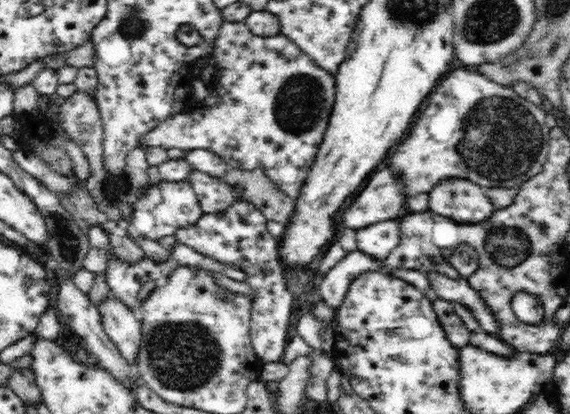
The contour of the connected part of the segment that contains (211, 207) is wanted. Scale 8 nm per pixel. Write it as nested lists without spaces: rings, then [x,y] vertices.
[[[191,167],[186,180],[197,193],[203,215],[216,214],[231,206],[240,198],[237,193],[220,177],[212,177]]]

